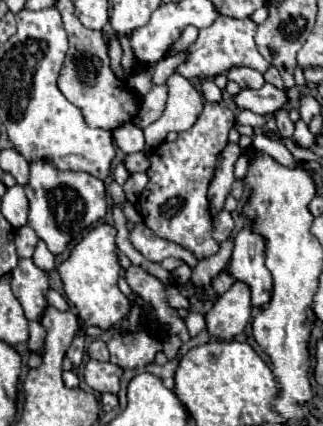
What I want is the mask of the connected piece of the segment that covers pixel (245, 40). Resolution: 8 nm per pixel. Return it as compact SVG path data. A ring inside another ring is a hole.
M219 16L212 26L200 30L196 42L186 50L186 62L182 66L178 66L178 74L184 78L214 78L218 74L224 74L232 68L238 66L246 66L252 70L258 70L260 74L264 74L270 64L262 58L262 54L256 50L254 44L254 34L258 30L258 24L254 23L250 18L234 19L227 16Z

